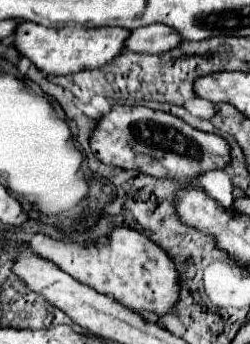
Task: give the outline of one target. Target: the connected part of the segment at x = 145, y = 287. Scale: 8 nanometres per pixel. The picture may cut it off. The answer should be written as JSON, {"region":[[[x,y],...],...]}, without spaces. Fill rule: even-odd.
{"region":[[[115,228],[105,246],[79,246],[71,242],[59,242],[43,234],[31,236],[27,240],[27,246],[31,248],[31,252],[57,264],[63,272],[67,272],[81,284],[91,286],[101,294],[113,296],[117,302],[129,306],[131,310],[147,310],[161,316],[163,312],[171,310],[171,306],[175,306],[179,298],[179,278],[175,266],[171,264],[171,258],[163,252],[163,248],[153,244],[137,230]]]}

